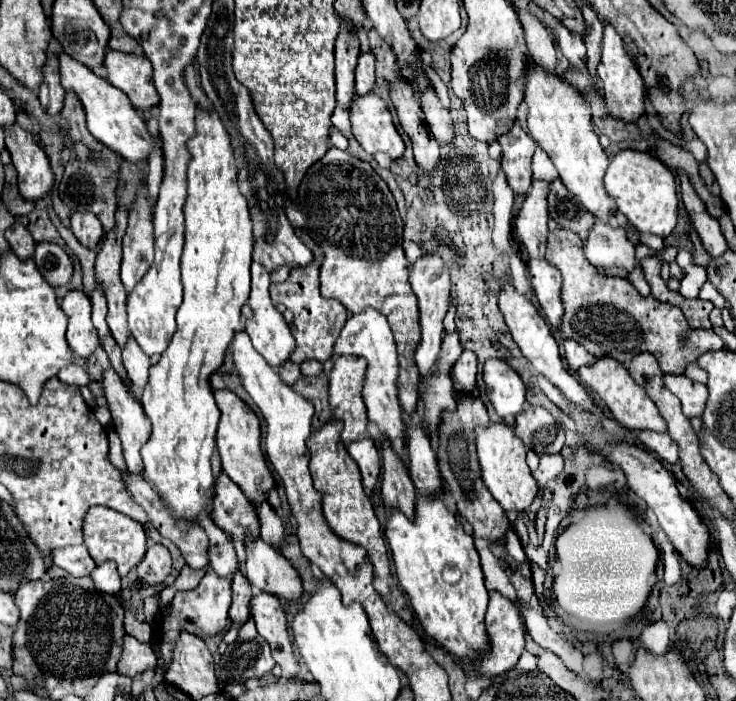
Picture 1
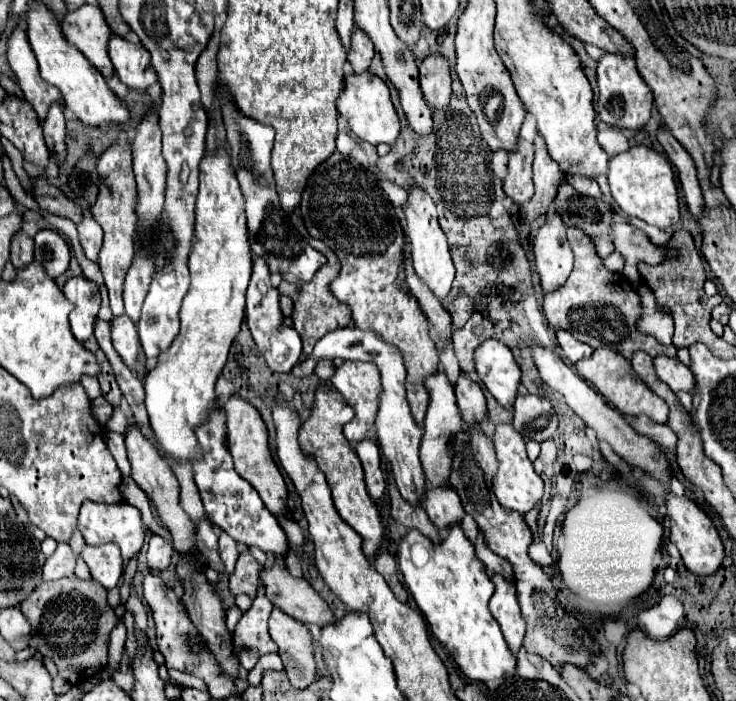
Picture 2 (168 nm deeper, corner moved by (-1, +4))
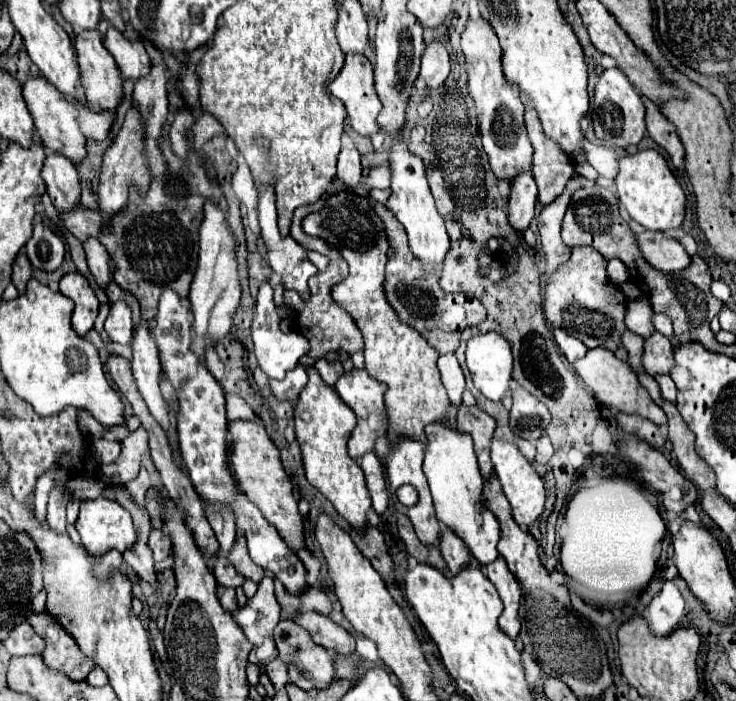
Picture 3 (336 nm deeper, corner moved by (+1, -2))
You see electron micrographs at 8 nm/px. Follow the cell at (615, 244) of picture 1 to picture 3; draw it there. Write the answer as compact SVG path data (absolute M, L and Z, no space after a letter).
M643 231L637 235L637 243L643 257L661 271L681 271L691 265L691 257L683 245L665 233Z

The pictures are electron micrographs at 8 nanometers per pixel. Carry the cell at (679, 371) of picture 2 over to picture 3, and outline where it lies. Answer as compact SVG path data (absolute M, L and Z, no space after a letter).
M659 331L649 335L645 339L641 363L649 375L669 373L669 369L673 367L673 345L671 345L671 341L665 335L661 335Z

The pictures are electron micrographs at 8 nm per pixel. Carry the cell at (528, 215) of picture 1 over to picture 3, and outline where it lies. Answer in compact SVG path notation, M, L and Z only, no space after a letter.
M523 95L523 105L525 105L525 125L529 131L529 139L535 147L531 171L539 187L539 201L547 205L565 189L567 181L573 175L573 165L569 155L557 143L545 137L537 111L533 109L533 101L529 101Z

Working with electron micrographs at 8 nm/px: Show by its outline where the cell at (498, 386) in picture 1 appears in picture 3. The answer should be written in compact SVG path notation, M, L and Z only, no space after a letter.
M485 333L467 341L467 367L475 387L491 401L501 401L509 389L513 355L503 335Z

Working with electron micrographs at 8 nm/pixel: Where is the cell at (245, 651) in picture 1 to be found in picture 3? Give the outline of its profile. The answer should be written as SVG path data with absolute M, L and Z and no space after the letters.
M263 577L253 599L249 599L245 607L240 607L233 612L236 623L253 644L249 661L255 661L255 663L259 661L257 649L261 649L267 643L265 641L267 637L269 641L273 641L273 629L279 621L279 613L281 613L281 607L275 599L271 577Z

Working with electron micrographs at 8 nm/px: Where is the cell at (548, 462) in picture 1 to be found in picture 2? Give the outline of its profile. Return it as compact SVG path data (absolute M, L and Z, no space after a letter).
M547 439L541 443L541 453L535 461L535 471L541 475L543 473L543 465L549 465L549 463L555 463L557 459L557 447L553 443L553 439Z

